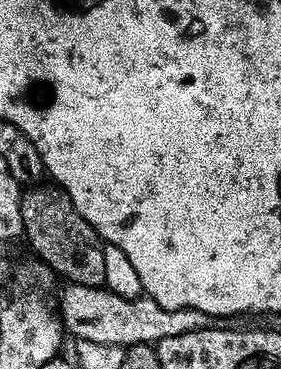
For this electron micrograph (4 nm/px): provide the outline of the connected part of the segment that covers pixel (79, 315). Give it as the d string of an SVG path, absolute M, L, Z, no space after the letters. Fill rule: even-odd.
M64 285L63 295L59 298L57 313L68 335L76 334L79 342L93 344L109 344L124 348L139 343L157 344L161 340L169 340L169 336L179 336L185 332L206 330L213 319L205 312L197 312L193 308L161 308L149 297L122 298L106 288L97 286Z

